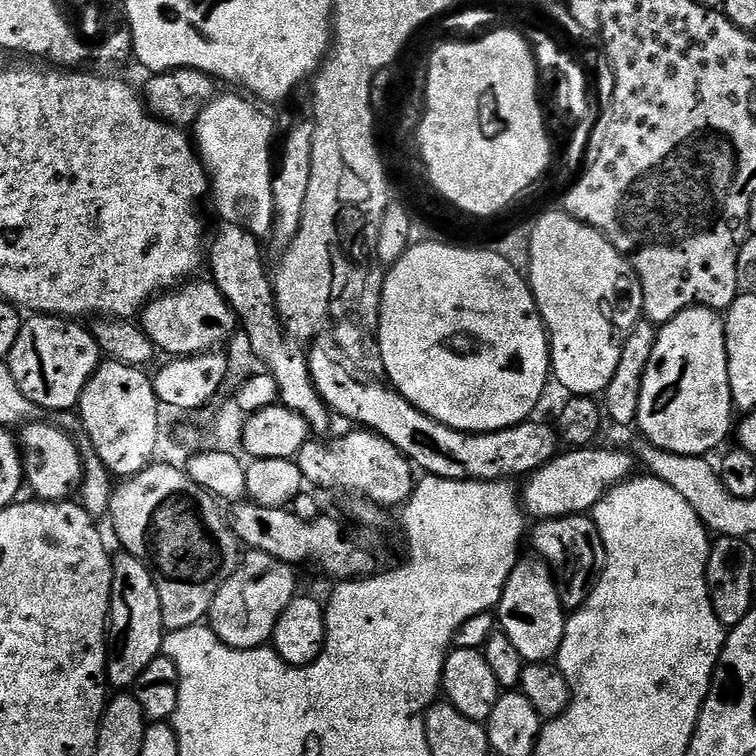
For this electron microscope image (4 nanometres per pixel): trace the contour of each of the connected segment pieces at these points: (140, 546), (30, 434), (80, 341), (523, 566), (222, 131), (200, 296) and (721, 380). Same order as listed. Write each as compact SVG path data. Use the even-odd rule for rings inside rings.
M153 462L148 467L143 468L138 475L129 476L121 479L119 483L112 489L112 497L110 498L110 506L108 507L107 519L112 520L112 528L116 531L116 536L120 539L120 544L127 555L138 558L150 570L150 574L154 578L154 586L158 586L158 598L162 602L162 622L168 632L174 630L186 630L186 626L194 626L201 623L207 617L210 606L214 602L214 594L218 594L220 585L226 583L234 574L234 570L242 559L242 545L236 538L235 532L232 531L232 525L229 517L224 512L216 497L212 496L202 486L198 486L198 482L194 482L194 478L188 476L187 471L183 467L175 468L172 464L160 464L161 462Z
M28 422L19 429L18 443L24 457L27 487L40 502L64 502L75 497L84 483L84 463L75 439L55 423ZM21 431L21 432L20 432Z
M29 315L18 334L18 342L14 342L14 350L6 357L18 390L45 413L59 414L75 409L82 390L102 363L98 342L91 331L80 324L83 323L63 316Z
M539 558L521 559L516 569L509 574L502 590L498 605L498 628L514 642L518 654L530 664L546 664L555 661L560 655L566 609L560 599L551 568Z
M240 94L232 95L236 96L217 95L216 99L211 100L202 110L202 114L196 119L194 125L194 143L200 159L204 161L204 166L208 169L210 192L214 200L216 196L216 208L221 216L219 219L225 224L239 224L257 238L268 238L272 235L272 223L276 217L272 193L274 175L272 120L266 113L259 112L255 108L257 105L251 99Z
M193 279L191 282L181 283L179 286L152 297L144 306L143 312L138 317L138 323L144 332L154 342L154 346L165 357L179 358L182 356L197 356L203 352L215 352L223 349L224 343L232 336L232 331L237 331L238 321L234 310L228 305L228 299L220 293L216 285L207 279Z
M687 308L676 315L670 323L663 325L656 333L653 354L650 355L649 365L646 366L645 376L641 382L641 398L638 402L638 412L635 423L640 426L643 439L649 440L654 446L658 446L667 452L677 452L687 456L707 457L728 436L728 431L733 431L734 409L732 407L732 395L730 394L730 374L728 373L728 359L726 358L726 334L724 333L724 316L714 308Z

